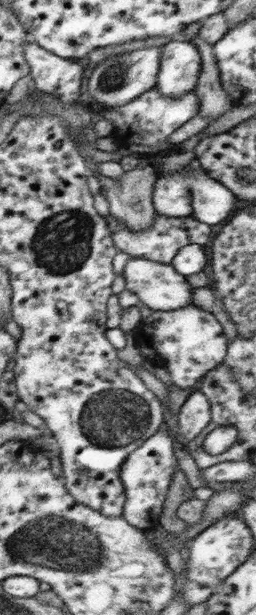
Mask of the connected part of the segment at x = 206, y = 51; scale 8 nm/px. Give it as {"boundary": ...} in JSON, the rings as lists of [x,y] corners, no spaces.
{"boundary":[[[197,35],[189,41],[198,48],[202,59],[201,77],[194,89],[201,100],[201,110],[198,114],[212,119],[208,121],[215,121],[233,106],[221,84],[218,62],[213,50],[214,45],[206,43]]]}

